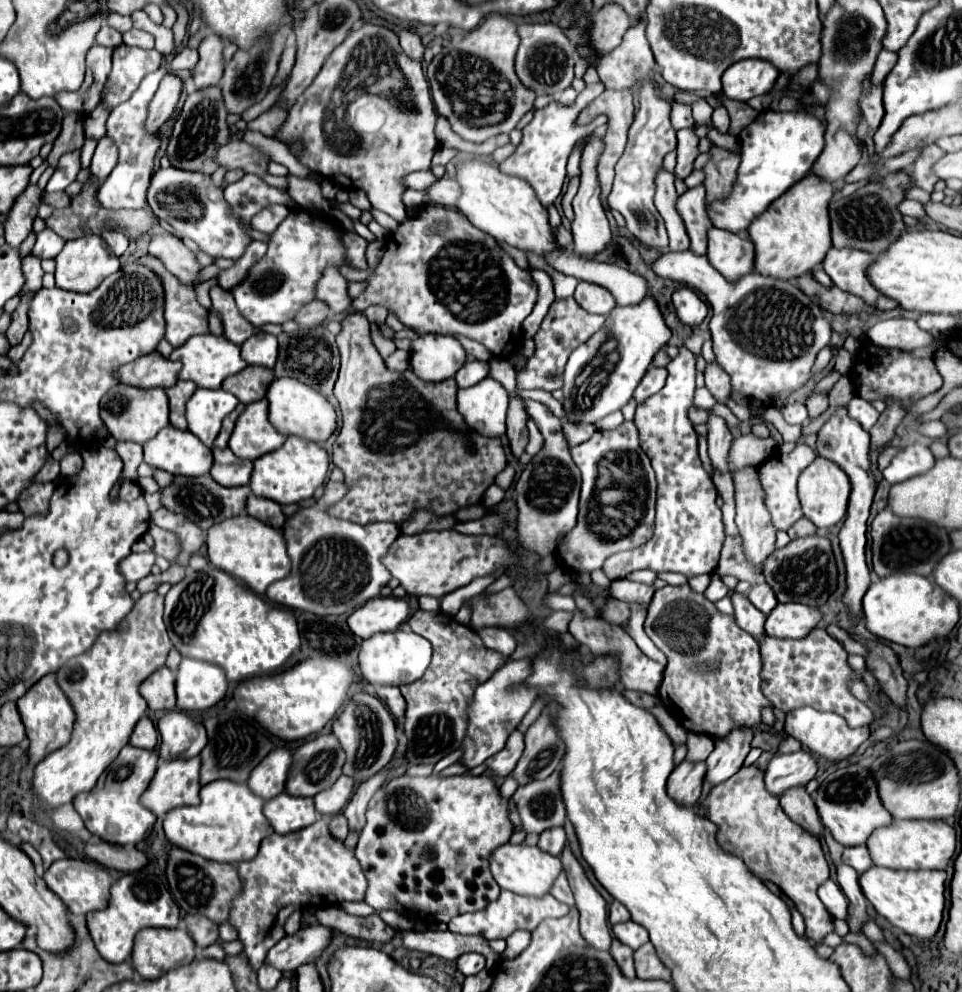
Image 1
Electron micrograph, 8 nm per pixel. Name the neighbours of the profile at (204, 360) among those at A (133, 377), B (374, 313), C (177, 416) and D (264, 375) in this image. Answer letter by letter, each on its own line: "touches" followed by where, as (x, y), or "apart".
A: touches (180, 368)
B: apart
C: touches (190, 381)
D: touches (231, 375)

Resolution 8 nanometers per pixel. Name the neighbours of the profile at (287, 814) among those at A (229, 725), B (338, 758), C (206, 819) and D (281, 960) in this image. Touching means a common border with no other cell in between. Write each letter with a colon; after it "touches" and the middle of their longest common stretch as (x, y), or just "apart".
A: apart
B: touches (298, 796)
C: touches (267, 817)
D: apart

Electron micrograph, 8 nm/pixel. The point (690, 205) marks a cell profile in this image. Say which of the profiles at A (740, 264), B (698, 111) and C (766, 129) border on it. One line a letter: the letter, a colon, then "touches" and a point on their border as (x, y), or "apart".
A: touches (706, 241)
B: apart
C: touches (707, 215)

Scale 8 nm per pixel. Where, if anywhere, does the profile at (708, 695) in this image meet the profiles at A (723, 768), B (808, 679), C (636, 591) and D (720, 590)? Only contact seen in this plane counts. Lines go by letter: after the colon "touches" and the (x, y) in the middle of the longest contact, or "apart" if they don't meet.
A: touches (737, 728)
B: touches (761, 678)
C: touches (651, 598)
D: touches (708, 598)

